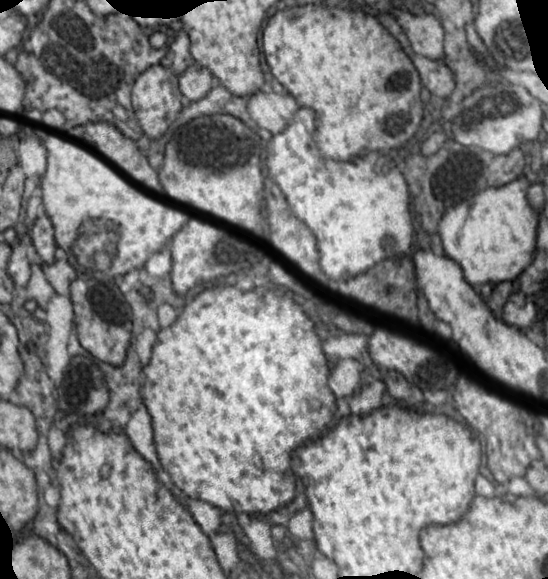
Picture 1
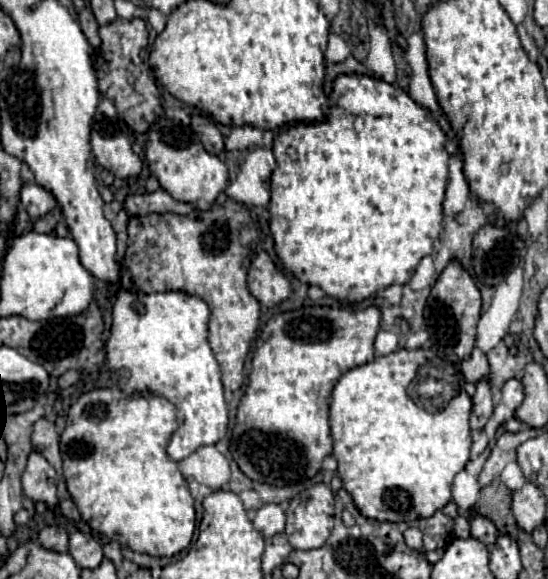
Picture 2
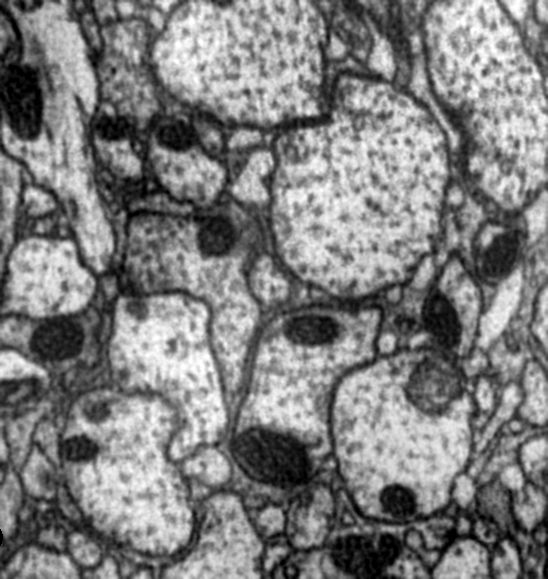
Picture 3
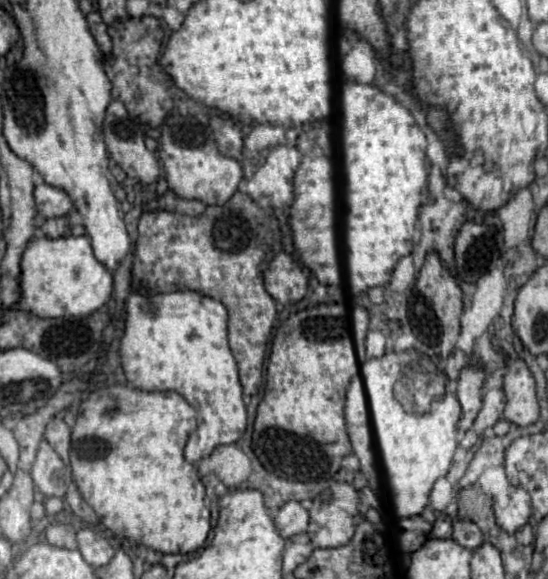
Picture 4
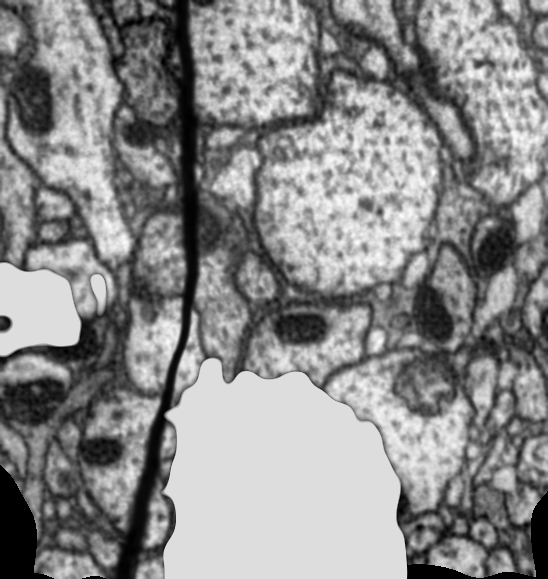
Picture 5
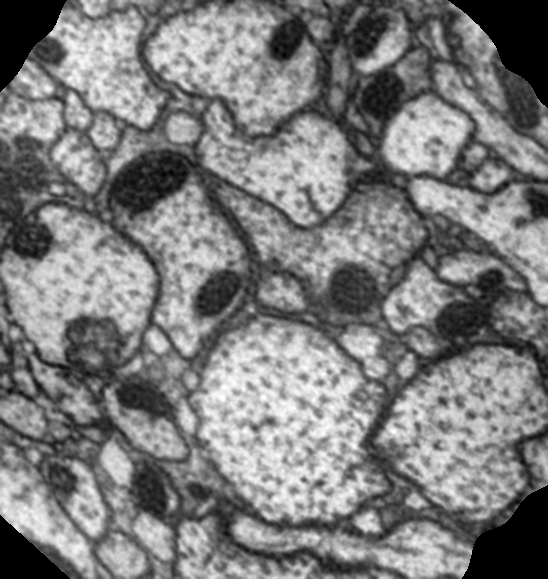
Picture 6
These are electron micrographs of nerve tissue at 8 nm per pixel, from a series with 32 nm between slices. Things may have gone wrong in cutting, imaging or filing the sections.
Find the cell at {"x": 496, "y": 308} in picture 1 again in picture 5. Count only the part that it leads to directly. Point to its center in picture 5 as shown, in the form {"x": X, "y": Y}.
{"x": 53, "y": 231}

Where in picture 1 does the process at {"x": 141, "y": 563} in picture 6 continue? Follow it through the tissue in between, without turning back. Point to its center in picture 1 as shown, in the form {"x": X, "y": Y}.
{"x": 14, "y": 427}

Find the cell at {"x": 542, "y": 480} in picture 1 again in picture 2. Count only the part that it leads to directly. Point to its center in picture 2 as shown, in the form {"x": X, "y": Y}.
{"x": 102, "y": 4}

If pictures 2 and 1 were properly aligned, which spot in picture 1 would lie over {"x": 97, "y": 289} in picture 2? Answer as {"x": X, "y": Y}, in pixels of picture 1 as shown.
{"x": 433, "y": 244}

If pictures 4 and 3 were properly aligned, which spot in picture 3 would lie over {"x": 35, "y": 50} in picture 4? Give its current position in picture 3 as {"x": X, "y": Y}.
{"x": 31, "y": 50}

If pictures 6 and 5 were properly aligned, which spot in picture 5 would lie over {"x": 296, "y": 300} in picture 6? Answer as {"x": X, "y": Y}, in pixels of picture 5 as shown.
{"x": 252, "y": 265}

